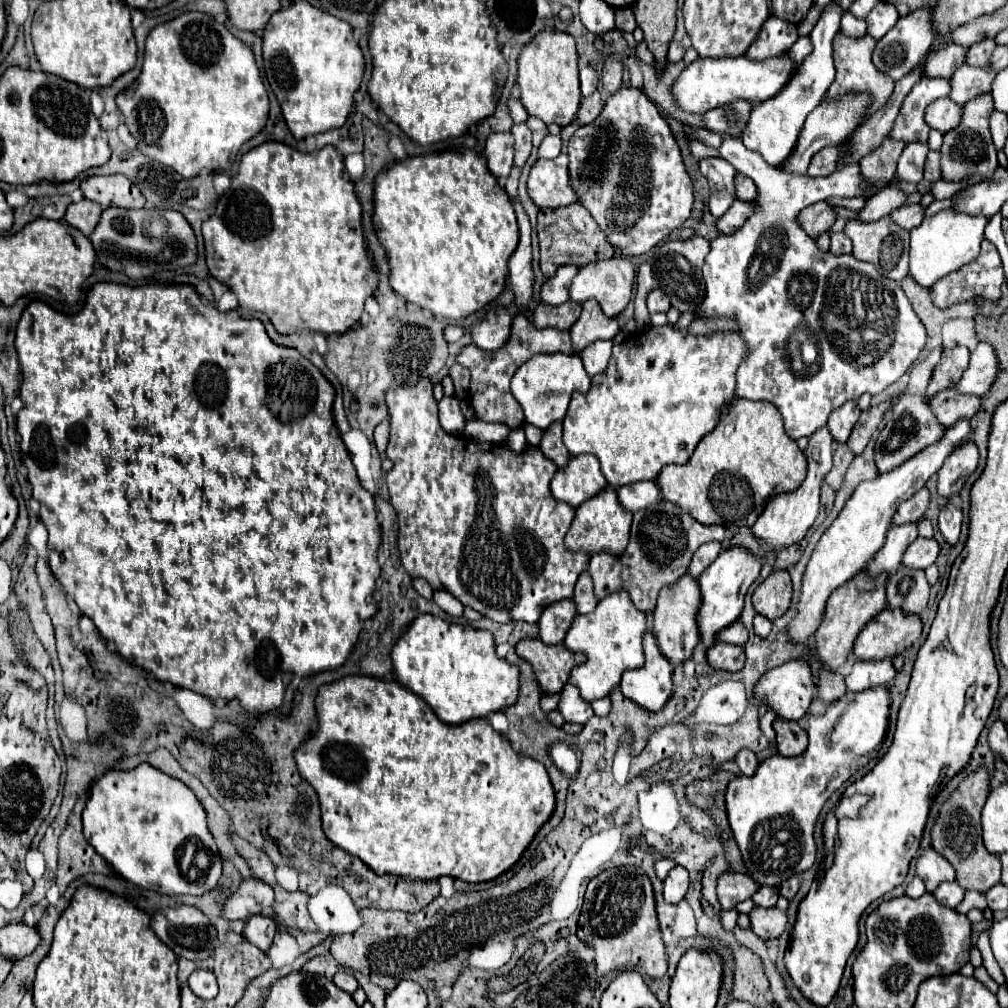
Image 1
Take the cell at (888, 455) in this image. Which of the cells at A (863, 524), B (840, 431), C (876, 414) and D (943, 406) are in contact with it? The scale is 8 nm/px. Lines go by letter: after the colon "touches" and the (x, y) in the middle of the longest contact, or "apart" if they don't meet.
A: touches (915, 454)
B: apart
C: touches (888, 412)
D: touches (934, 415)

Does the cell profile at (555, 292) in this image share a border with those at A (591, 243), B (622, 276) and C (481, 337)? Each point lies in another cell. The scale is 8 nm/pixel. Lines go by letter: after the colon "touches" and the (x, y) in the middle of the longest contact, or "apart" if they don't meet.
A: touches (562, 266)
B: touches (571, 283)
C: apart

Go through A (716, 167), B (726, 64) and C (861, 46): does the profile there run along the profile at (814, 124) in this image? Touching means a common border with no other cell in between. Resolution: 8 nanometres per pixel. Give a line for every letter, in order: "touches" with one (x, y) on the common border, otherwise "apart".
A: apart
B: apart
C: touches (855, 93)

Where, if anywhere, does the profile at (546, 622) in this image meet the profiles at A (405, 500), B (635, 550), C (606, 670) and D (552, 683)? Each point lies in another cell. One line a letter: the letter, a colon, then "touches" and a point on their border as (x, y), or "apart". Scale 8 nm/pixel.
A: touches (549, 605)
B: apart
C: touches (569, 628)
D: touches (549, 643)

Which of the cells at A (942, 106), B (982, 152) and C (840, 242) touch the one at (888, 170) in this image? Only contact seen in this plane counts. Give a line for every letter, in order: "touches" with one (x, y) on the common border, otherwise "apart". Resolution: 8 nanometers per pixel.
A: apart
B: apart
C: apart

